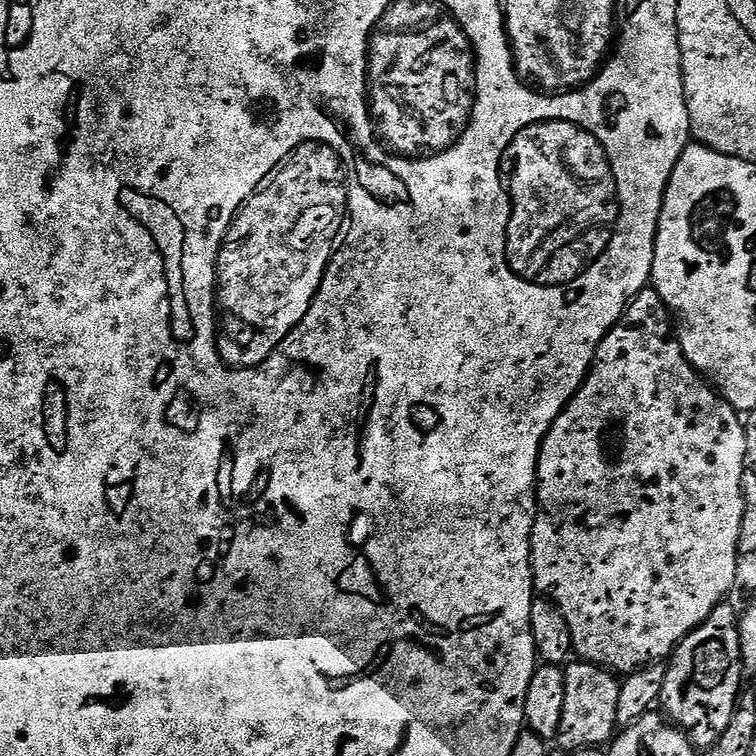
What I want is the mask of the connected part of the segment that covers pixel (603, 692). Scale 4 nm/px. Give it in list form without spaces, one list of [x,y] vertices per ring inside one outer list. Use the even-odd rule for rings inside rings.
[[[587,662],[569,663],[564,668],[564,681],[566,703],[562,706],[562,722],[558,733],[561,746],[579,750],[607,745],[618,728],[616,719],[621,681],[609,669]]]

